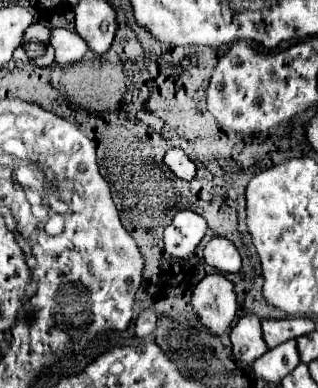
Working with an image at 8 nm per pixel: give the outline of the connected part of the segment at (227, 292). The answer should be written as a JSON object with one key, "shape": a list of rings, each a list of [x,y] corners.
{"shape":[[[222,273],[206,275],[192,293],[192,307],[198,311],[202,325],[214,335],[222,335],[236,317],[234,283]]]}

